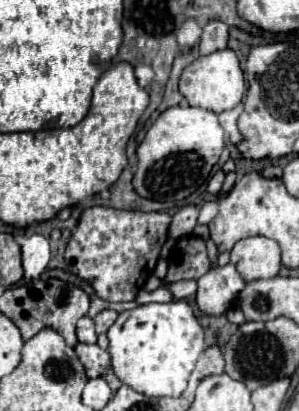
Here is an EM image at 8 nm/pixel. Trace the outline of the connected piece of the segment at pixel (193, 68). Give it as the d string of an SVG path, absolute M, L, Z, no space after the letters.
M225 48L207 56L199 56L195 62L191 62L183 70L179 80L179 92L185 96L185 100L191 106L199 106L215 114L235 108L245 94L245 78L243 78L243 70L241 70L237 54L231 48Z

